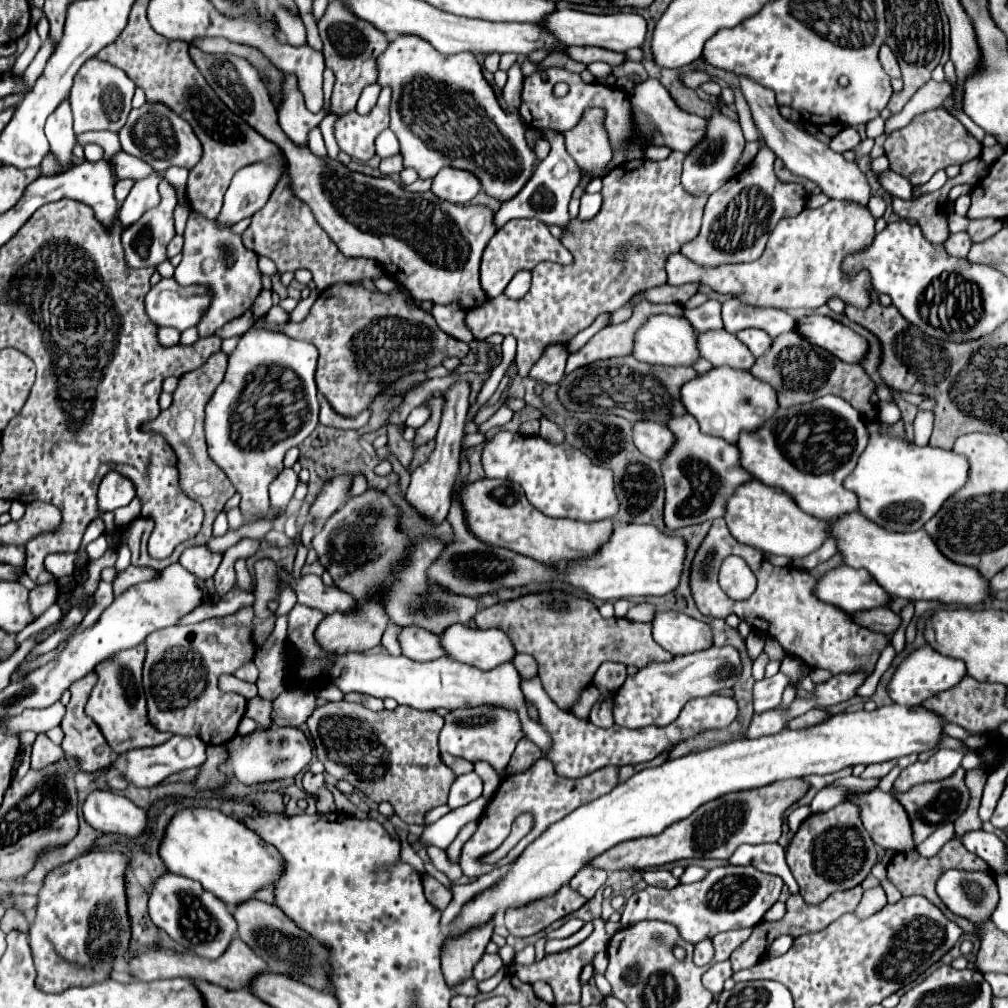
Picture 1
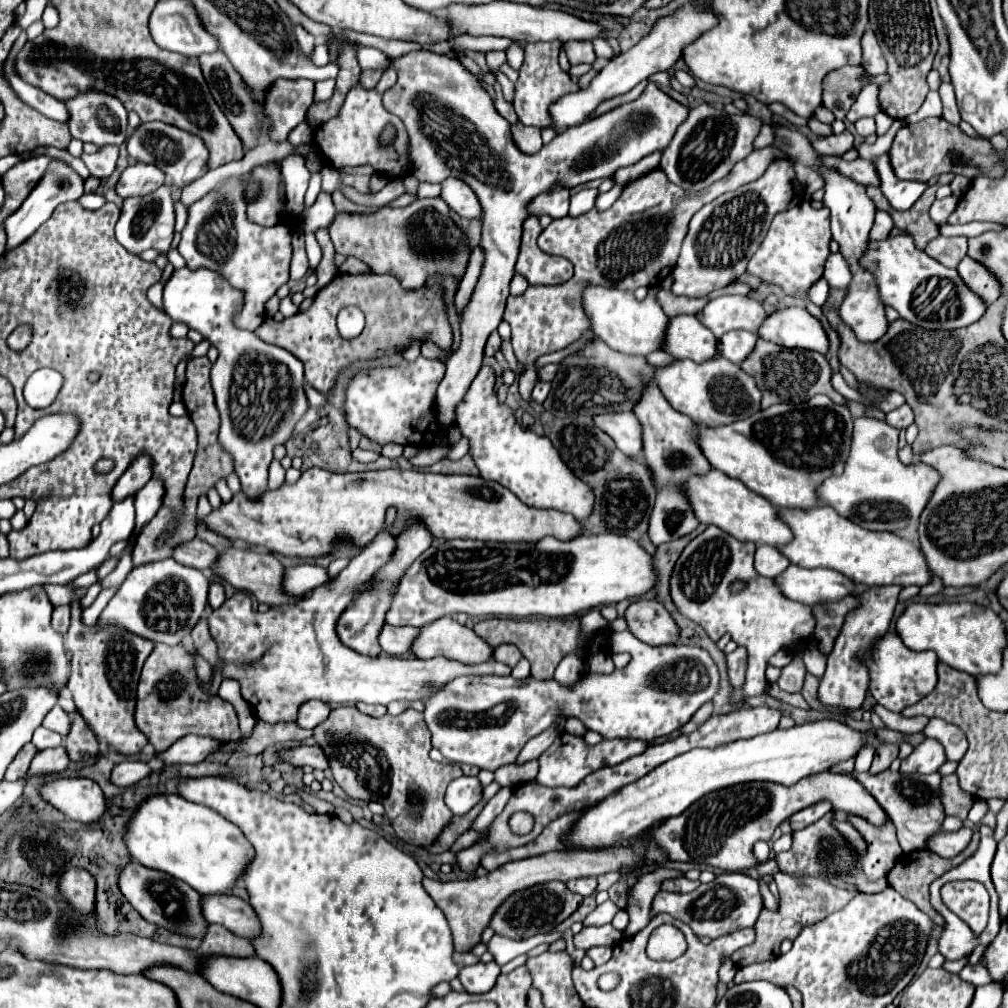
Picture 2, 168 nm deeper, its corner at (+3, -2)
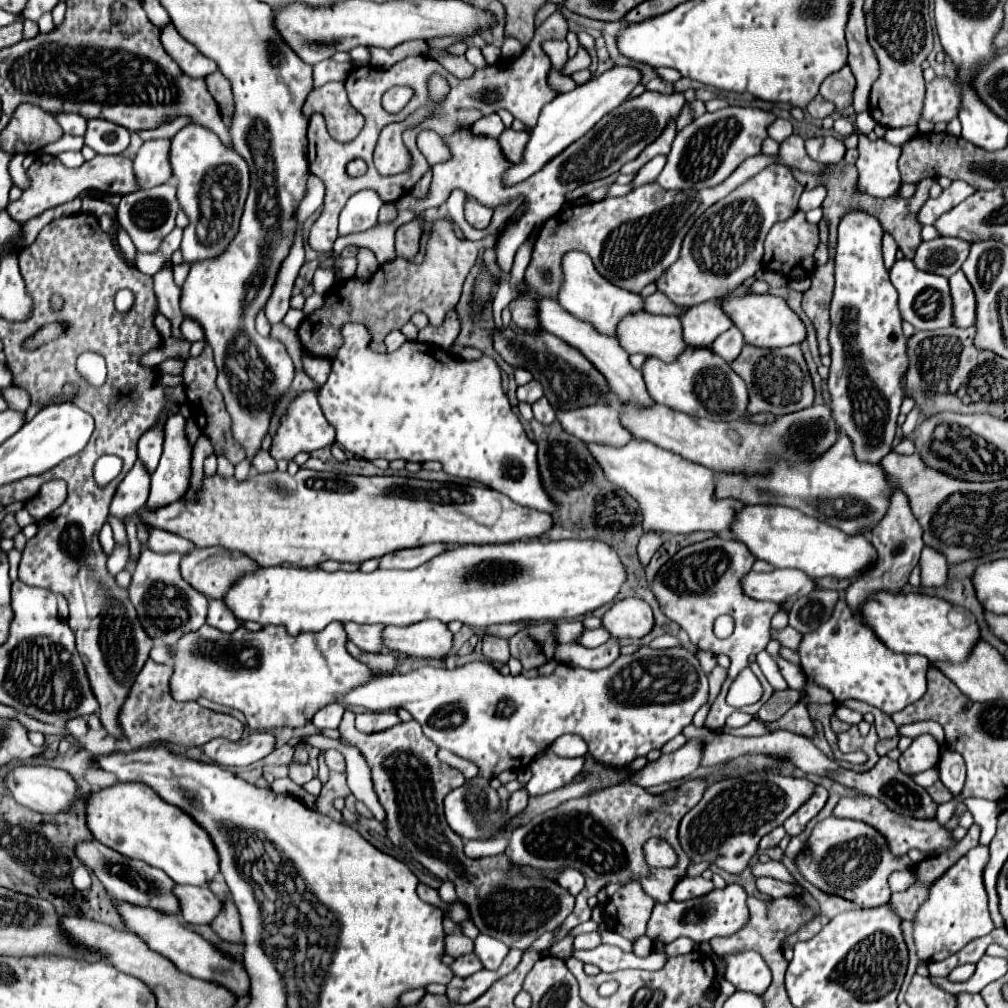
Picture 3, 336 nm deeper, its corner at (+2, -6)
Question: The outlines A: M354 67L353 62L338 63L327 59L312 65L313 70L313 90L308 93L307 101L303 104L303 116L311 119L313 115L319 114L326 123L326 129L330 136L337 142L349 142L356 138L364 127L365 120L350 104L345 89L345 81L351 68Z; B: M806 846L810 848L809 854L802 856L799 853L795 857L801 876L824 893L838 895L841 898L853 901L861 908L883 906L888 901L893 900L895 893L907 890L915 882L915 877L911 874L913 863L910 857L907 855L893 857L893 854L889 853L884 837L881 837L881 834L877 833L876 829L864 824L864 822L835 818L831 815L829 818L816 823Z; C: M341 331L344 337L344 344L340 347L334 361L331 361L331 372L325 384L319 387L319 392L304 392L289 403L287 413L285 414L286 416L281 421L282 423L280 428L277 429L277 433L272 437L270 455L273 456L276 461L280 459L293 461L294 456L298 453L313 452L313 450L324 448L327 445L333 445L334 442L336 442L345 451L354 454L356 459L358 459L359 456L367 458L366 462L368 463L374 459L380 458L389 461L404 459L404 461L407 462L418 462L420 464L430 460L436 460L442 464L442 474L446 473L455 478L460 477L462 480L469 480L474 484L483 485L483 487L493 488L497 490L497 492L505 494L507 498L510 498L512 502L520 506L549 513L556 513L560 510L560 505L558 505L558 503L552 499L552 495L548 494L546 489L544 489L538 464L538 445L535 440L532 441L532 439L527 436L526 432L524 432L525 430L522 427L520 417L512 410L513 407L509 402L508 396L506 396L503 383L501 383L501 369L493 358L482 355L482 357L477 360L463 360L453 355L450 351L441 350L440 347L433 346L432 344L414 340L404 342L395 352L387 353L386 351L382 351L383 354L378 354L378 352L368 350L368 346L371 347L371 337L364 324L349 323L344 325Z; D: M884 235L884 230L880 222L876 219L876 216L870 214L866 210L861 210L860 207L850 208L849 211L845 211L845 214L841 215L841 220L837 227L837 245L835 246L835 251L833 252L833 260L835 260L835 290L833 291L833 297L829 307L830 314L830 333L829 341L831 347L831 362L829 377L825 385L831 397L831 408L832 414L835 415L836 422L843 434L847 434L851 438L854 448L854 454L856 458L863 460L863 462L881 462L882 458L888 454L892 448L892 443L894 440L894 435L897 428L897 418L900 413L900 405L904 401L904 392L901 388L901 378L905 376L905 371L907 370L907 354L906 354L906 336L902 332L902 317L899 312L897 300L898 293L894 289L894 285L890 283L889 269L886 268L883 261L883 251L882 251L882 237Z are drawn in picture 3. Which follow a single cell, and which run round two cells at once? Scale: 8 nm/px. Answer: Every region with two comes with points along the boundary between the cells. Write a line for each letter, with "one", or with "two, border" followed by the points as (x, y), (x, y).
A: two, border (344, 81), (327, 81), (318, 88), (313, 89)
B: two, border (910, 869), (894, 870), (889, 875), (887, 882), (889, 890), (893, 894)
C: two, border (317, 393), (317, 401), (323, 416), (332, 426), (335, 441)
D: one

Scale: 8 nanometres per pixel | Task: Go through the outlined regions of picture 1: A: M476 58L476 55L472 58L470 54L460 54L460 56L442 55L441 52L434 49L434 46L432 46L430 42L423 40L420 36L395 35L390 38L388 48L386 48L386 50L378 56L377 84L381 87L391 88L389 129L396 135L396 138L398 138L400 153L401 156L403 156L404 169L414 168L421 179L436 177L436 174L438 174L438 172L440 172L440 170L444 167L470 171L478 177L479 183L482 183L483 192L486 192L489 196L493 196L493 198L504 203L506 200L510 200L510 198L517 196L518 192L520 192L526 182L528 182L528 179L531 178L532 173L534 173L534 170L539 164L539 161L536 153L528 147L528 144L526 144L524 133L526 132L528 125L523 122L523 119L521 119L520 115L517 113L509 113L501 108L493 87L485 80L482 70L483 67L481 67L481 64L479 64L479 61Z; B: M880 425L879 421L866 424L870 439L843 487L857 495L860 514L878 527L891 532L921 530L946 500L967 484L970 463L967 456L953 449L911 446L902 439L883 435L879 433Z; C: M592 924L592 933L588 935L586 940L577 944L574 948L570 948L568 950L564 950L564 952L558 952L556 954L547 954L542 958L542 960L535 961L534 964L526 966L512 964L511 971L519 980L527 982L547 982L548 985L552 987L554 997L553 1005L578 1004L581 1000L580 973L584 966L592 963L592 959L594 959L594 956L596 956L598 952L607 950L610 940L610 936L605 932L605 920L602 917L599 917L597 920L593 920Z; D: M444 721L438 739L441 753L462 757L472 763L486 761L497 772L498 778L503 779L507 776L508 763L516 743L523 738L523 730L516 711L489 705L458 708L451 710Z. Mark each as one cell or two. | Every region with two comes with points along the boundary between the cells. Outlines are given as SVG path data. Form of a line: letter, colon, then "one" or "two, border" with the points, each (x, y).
A: one
B: one
C: one
D: one

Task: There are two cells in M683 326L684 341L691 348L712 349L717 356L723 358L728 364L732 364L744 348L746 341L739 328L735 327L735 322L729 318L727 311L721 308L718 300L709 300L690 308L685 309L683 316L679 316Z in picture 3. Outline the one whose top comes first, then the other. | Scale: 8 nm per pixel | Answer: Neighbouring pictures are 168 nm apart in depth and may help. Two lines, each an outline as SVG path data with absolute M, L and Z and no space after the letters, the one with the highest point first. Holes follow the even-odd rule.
M709 300L685 309L683 316L679 316L683 326L684 341L691 348L711 349L712 343L719 338L723 332L735 327L735 322L729 318L727 311L721 308L718 300Z
M733 327L723 332L719 338L716 338L715 342L712 343L711 349L725 362L732 364L740 356L745 344L746 341L744 341L744 336L739 328Z

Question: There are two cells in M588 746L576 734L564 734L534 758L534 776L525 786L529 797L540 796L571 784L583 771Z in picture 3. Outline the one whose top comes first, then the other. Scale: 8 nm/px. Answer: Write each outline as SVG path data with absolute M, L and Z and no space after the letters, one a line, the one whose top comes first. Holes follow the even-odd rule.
M572 733L556 738L556 741L549 746L549 749L552 749L552 752L560 757L582 757L588 753L586 741Z
M546 749L534 758L534 776L525 786L529 797L540 796L571 784L583 771L586 757L560 757Z

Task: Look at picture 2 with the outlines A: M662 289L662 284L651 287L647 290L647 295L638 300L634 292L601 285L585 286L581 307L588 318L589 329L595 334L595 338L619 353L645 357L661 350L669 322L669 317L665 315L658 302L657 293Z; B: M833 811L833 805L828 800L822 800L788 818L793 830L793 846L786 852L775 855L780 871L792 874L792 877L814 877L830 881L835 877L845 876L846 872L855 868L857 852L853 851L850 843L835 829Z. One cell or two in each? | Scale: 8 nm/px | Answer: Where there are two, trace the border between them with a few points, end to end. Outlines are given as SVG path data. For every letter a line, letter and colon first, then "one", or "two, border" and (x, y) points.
A: one
B: two, border (831, 812), (829, 811), (813, 823), (793, 831)

